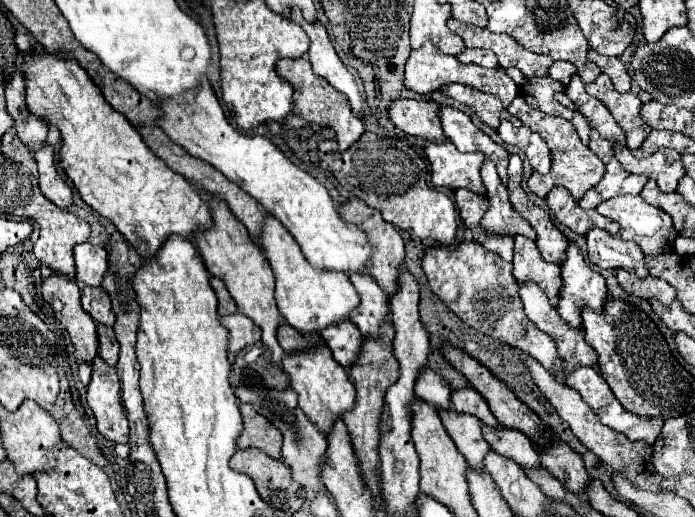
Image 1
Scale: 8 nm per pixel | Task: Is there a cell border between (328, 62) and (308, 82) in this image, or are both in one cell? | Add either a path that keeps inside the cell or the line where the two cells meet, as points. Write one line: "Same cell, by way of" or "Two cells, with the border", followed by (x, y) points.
Two cells, with the border (306, 57), (311, 62), (313, 72), (327, 80), (335, 90), (347, 96), (353, 114), (362, 117)

